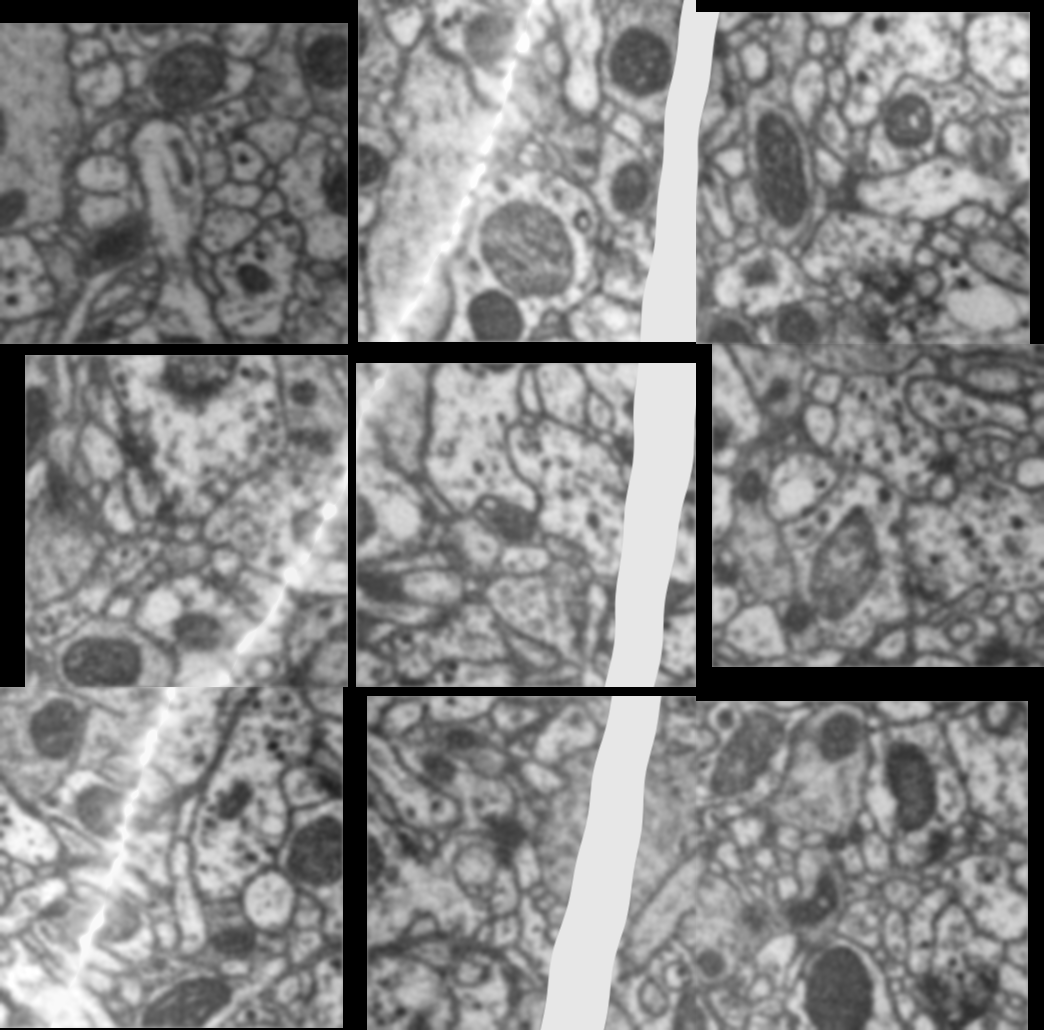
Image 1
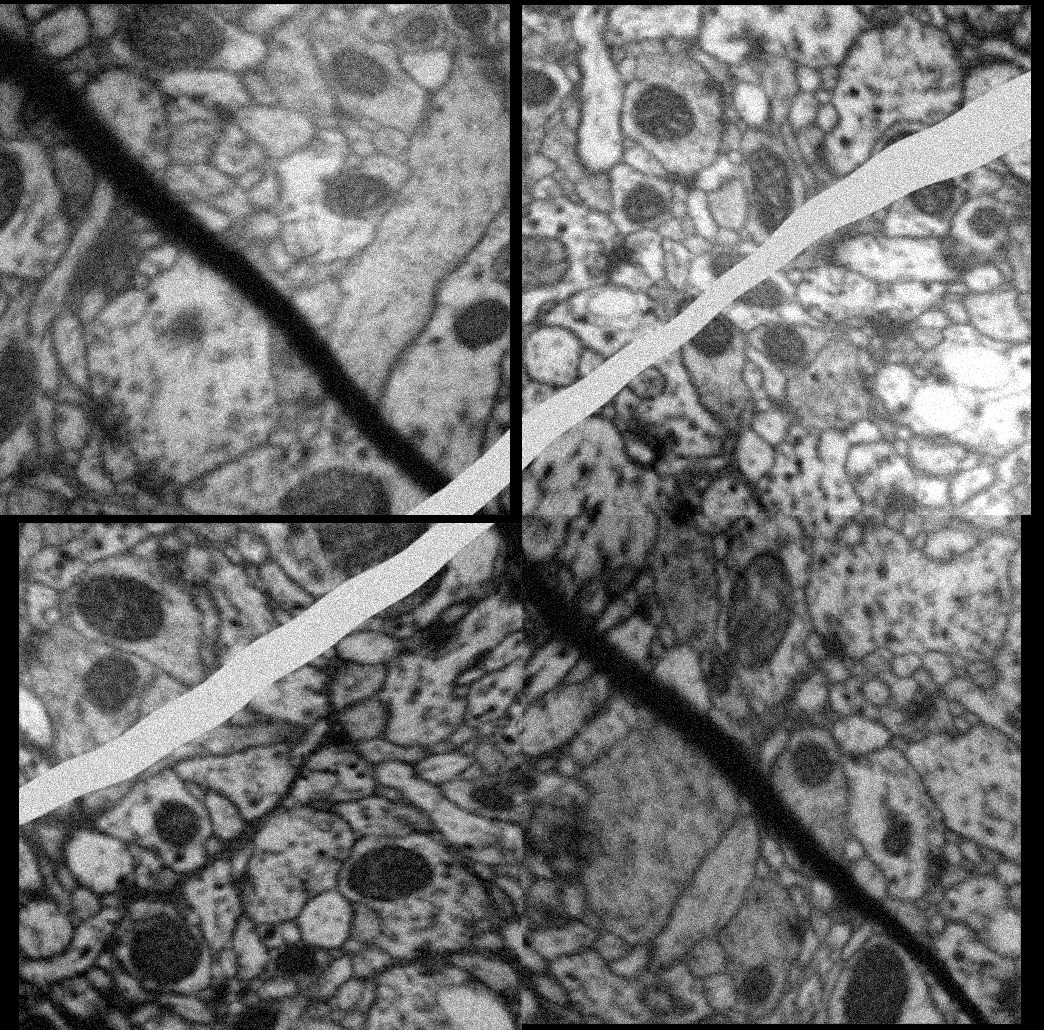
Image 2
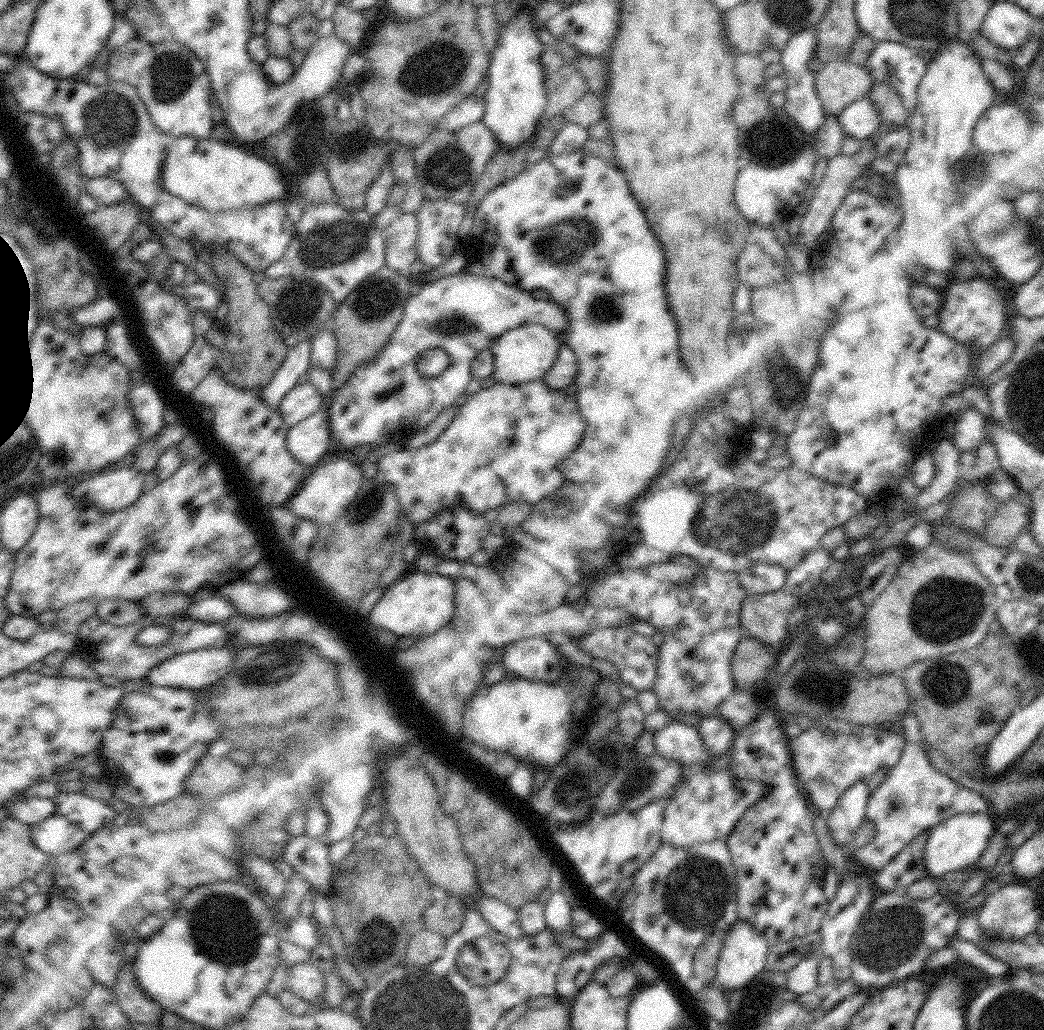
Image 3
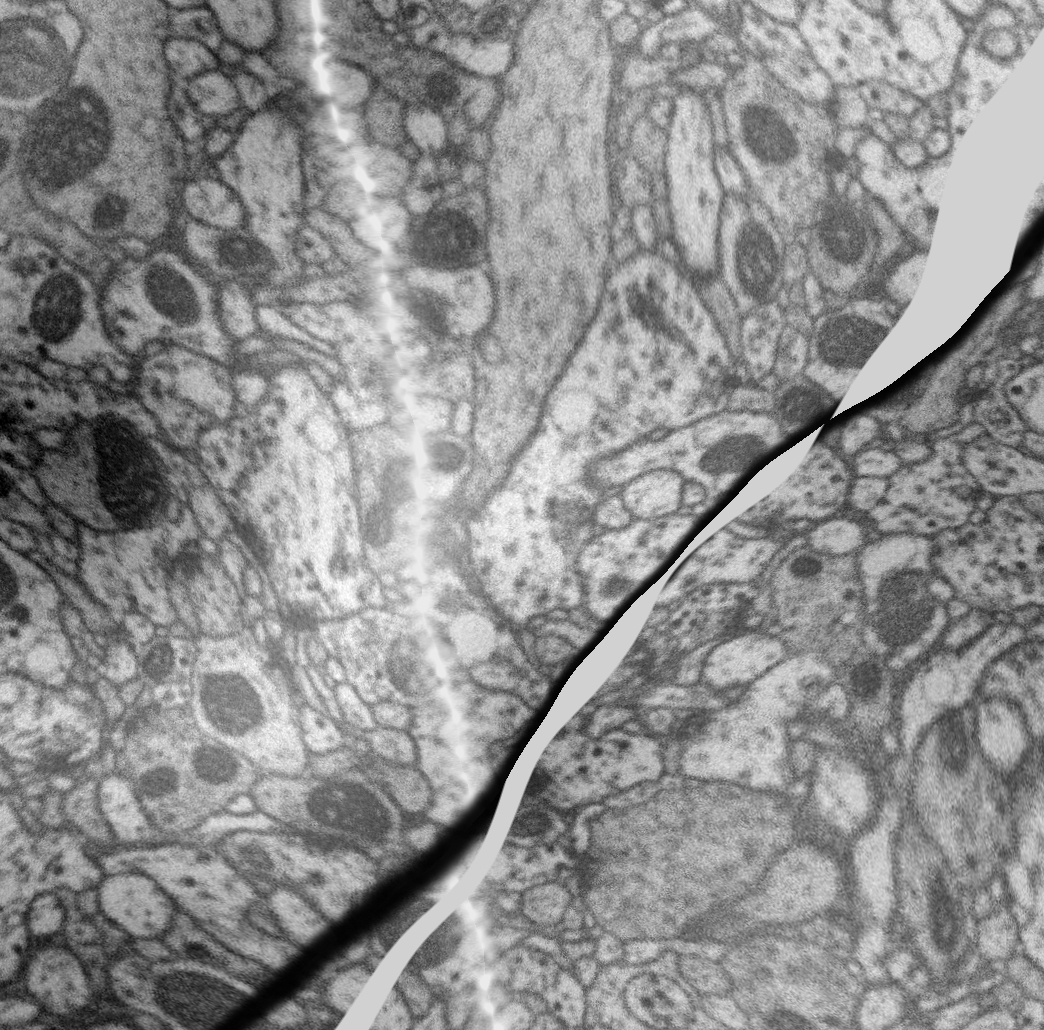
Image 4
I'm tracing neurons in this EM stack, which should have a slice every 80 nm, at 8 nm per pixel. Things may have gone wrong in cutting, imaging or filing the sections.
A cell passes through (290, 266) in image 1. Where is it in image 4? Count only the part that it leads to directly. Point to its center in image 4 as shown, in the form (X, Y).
(373, 375)

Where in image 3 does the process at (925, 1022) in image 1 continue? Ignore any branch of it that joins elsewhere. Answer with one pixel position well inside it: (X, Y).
(103, 966)

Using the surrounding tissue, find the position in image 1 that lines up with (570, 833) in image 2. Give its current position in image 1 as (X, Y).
(532, 816)

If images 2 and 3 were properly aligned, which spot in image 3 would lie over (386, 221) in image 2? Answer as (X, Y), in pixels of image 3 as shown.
(733, 169)

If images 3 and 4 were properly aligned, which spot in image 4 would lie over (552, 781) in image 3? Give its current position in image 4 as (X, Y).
(559, 813)

